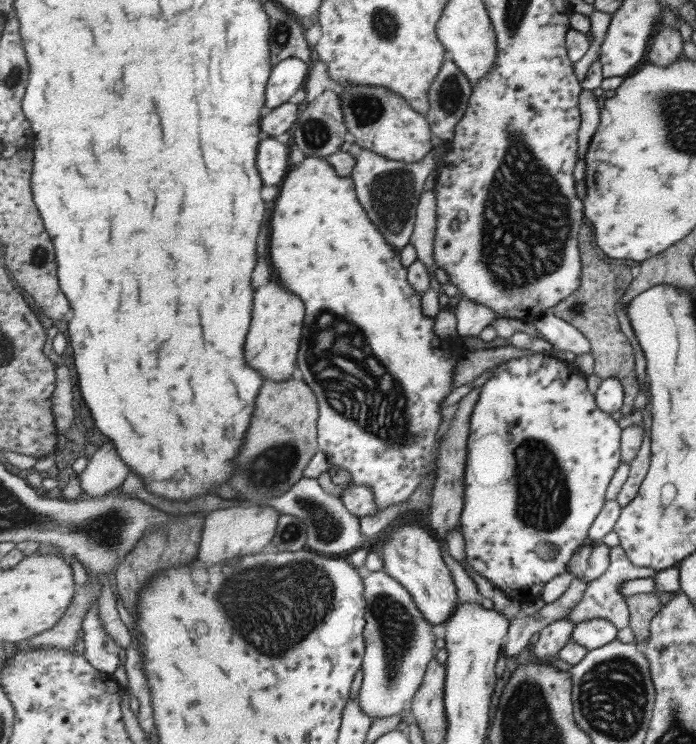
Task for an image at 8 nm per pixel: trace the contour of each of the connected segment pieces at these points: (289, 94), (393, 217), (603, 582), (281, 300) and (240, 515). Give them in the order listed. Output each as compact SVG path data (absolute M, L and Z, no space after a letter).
M288 58L275 65L272 77L269 78L265 106L273 110L289 103L293 96L305 86L313 67L314 65L301 60L301 58Z
M362 149L352 178L356 183L357 196L368 211L369 218L380 227L388 242L398 252L411 244L414 233L417 206L425 190L425 182L431 172L440 169L442 151L433 150L424 161L409 163L394 161L371 150Z
M621 544L611 549L611 565L607 572L589 583L588 591L583 595L583 599L577 607L571 612L567 620L572 622L581 623L587 620L594 620L599 618L605 618L610 622L613 622L617 626L618 630L630 627L630 611L626 604L626 598L622 594L621 586L629 580L637 580L640 578L655 577L658 570L651 567L637 566L633 564L633 561L629 558L627 551Z
M275 280L257 289L256 305L253 306L253 322L248 334L249 342L245 344L245 356L249 365L257 369L264 379L285 381L291 376L299 375L298 354L306 313L303 299Z
M251 506L235 508L225 508L213 512L205 520L205 532L203 531L203 544L200 546L201 556L198 560L207 566L215 566L225 560L239 556L249 556L249 554L261 554L271 540L277 534L280 513L276 508L267 506Z

